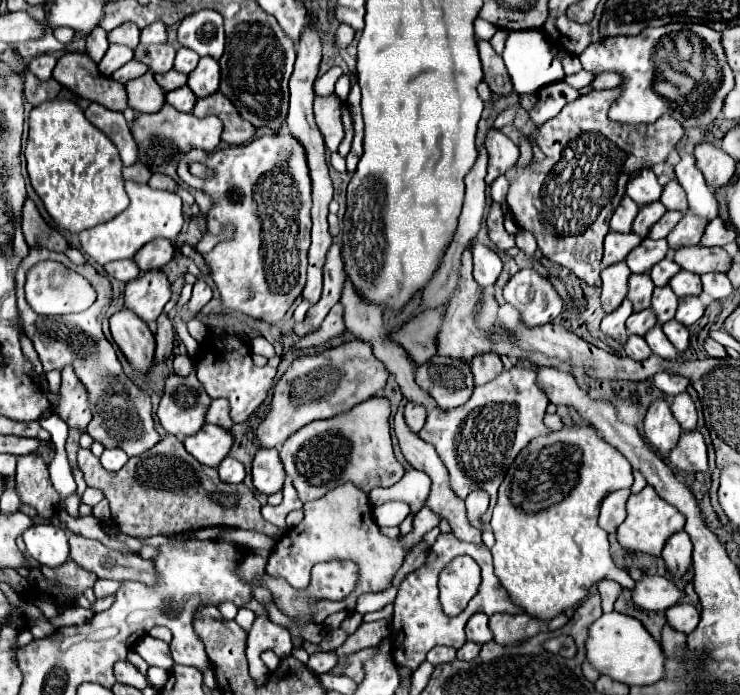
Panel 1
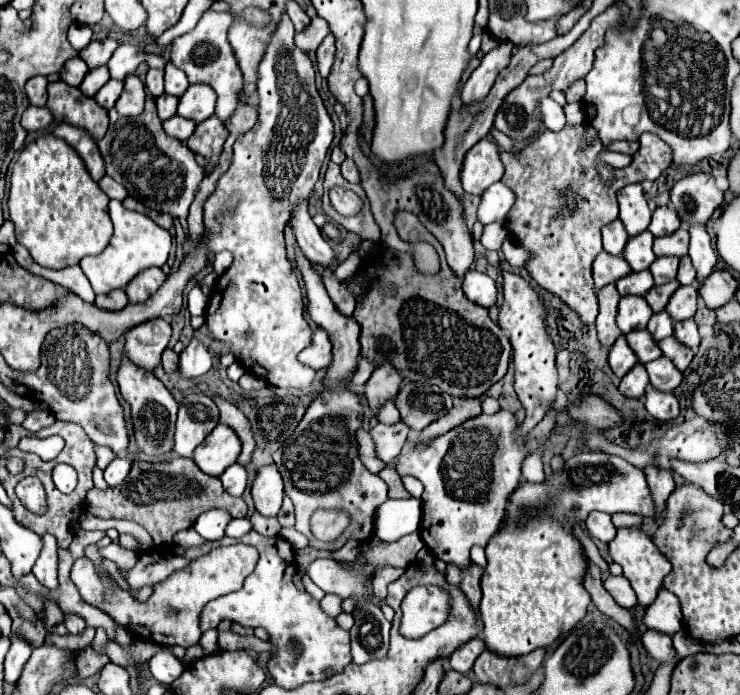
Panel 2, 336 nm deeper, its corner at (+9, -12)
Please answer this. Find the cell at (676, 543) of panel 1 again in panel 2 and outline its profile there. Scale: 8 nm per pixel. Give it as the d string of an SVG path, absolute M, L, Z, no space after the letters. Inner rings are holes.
M662 588L654 604L646 608L644 624L648 630L656 630L670 636L682 630L682 612L680 612L680 602L676 600L676 596L668 592L666 588Z

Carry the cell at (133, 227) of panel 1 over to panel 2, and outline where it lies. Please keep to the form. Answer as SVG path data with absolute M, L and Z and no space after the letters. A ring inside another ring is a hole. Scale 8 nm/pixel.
M110 200L110 218L116 220L116 226L106 250L98 256L86 256L80 260L80 268L84 270L96 294L108 294L116 288L124 290L126 284L142 270L152 266L164 266L172 244L172 236L168 230L160 228L156 222L140 212L126 210L118 200Z

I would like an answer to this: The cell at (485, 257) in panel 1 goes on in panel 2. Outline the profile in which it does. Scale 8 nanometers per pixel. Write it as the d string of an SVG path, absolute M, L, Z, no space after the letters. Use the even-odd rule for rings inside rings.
M468 270L462 280L462 290L466 298L478 306L490 308L496 304L498 288L496 288L496 282L488 274L482 274L478 270Z

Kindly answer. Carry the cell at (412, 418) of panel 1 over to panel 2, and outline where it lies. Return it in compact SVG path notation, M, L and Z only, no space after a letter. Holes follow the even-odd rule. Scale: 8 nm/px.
M404 422L386 426L386 424L376 424L370 430L372 442L376 444L376 456L380 456L380 460L384 460L384 464L390 464L396 460L396 456L400 454L400 448L406 442L406 434L408 428L404 426Z

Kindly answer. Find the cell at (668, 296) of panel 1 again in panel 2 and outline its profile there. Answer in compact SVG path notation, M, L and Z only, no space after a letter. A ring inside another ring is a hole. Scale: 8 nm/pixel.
M658 312L658 314L654 314L654 316L650 318L650 322L648 322L648 332L652 334L652 338L654 338L656 342L660 342L662 338L672 336L672 334L674 334L674 330L672 330L672 318L668 316L668 312Z

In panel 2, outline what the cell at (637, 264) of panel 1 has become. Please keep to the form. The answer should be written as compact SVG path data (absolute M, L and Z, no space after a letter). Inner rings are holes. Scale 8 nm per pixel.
M650 270L632 272L632 274L628 274L628 276L624 276L622 280L616 282L616 288L618 288L620 296L628 296L628 294L644 296L652 286L654 286L654 280L652 280Z

